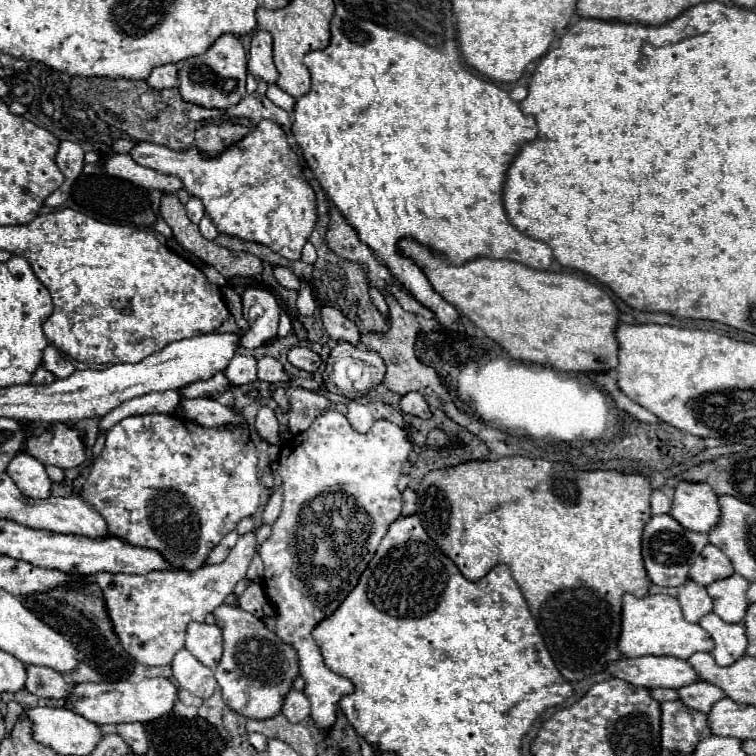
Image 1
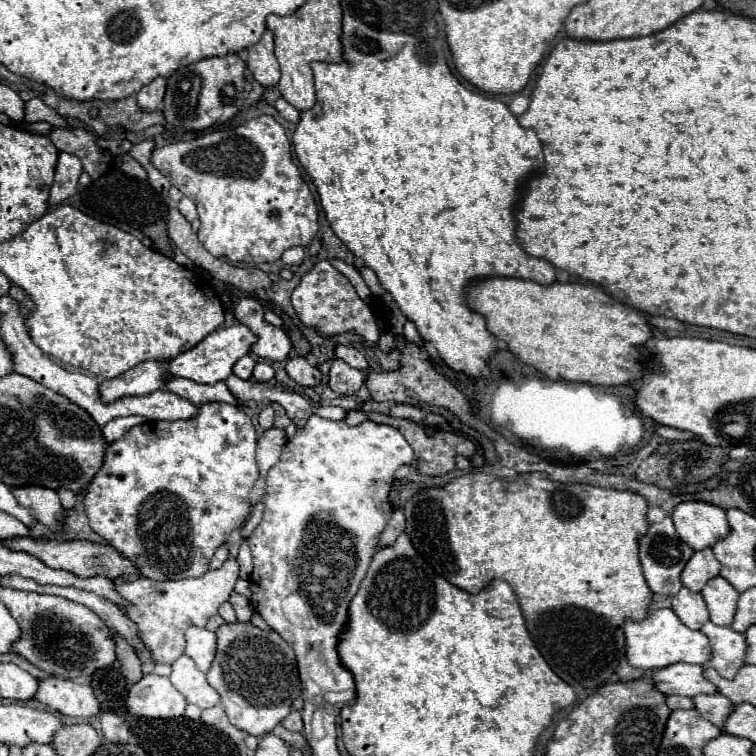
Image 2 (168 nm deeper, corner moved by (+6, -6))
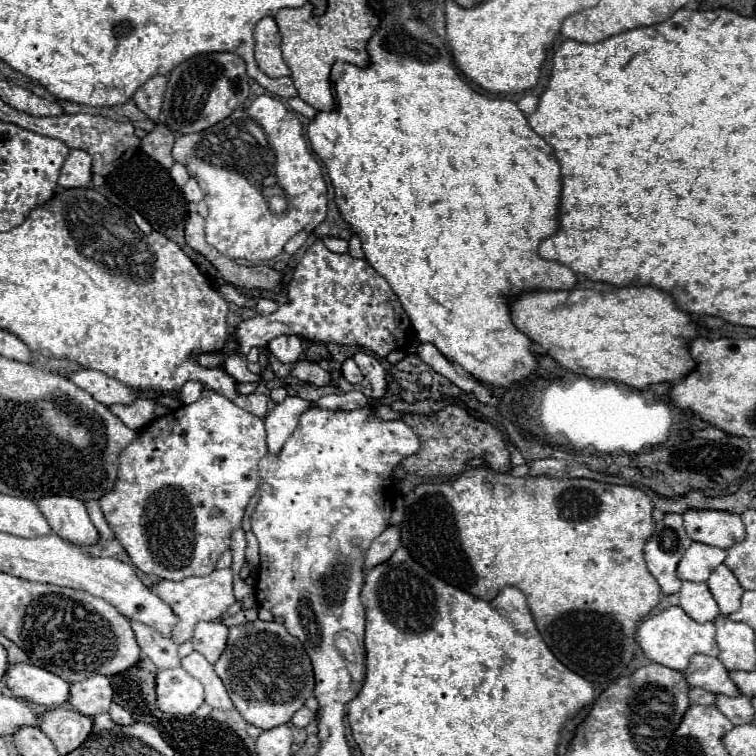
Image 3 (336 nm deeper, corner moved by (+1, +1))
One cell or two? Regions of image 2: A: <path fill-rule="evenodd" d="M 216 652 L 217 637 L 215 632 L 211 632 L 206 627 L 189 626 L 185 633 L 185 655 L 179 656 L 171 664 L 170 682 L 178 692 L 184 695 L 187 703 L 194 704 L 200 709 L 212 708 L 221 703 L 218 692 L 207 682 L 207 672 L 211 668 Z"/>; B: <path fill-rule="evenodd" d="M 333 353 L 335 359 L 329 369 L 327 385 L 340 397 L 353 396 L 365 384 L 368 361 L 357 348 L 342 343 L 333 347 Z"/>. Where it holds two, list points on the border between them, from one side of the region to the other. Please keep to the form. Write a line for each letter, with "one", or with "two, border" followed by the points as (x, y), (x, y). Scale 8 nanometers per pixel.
A: two, border (184, 655), (187, 655), (201, 671), (206, 673)
B: two, border (335, 358), (340, 357), (350, 365), (363, 371)

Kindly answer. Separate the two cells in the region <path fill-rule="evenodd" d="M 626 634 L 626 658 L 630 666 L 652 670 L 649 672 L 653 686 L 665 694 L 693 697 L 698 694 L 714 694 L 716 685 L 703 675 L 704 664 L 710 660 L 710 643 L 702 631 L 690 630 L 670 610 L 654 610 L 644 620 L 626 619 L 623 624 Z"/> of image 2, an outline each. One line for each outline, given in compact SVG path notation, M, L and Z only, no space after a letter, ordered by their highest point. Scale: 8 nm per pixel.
M670 608L654 610L647 614L644 620L626 619L623 632L626 634L626 658L634 668L653 670L680 662L704 667L704 664L710 660L708 637L702 631L686 627Z
M680 662L653 669L648 675L656 690L665 696L693 697L698 694L714 694L717 691L716 685L704 678L703 670L703 666Z

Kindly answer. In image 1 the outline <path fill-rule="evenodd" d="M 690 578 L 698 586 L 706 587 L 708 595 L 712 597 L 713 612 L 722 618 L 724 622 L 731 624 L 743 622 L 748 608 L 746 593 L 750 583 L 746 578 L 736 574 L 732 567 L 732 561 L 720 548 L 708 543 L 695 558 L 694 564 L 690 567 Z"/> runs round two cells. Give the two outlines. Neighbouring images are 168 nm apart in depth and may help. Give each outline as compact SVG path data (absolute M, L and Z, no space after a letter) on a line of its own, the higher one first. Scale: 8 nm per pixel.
M710 543L702 549L690 567L690 578L698 586L703 587L708 587L715 580L728 578L734 573L730 558L720 548Z
M736 573L709 584L706 591L712 597L713 612L724 622L731 624L743 622L749 606L746 600L748 587L750 587L748 580Z

